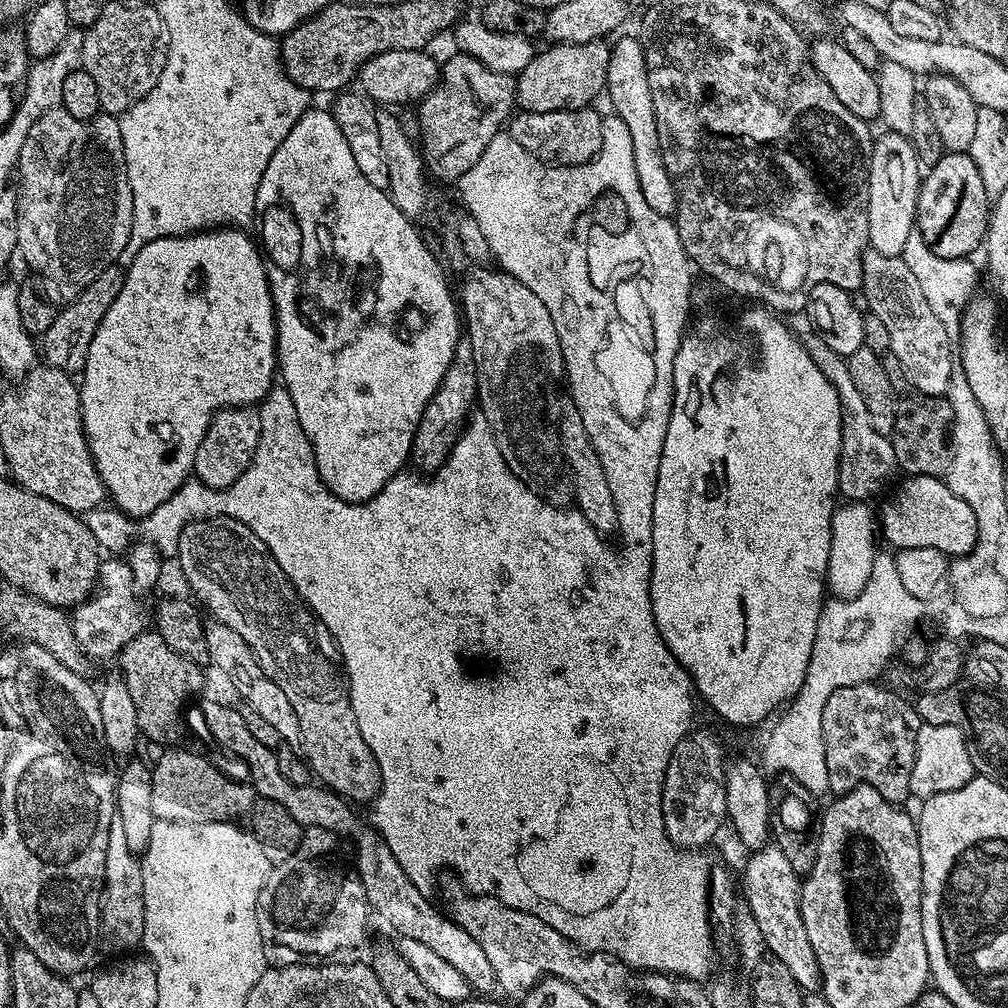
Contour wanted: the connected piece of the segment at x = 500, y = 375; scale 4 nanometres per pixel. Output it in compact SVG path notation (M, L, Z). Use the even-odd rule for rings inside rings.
M469 267L463 273L464 285L460 292L458 288L458 304L466 325L466 339L474 350L479 411L483 412L486 422L490 422L490 430L498 442L502 458L506 458L506 466L510 466L515 476L534 494L538 494L541 500L557 506L571 505L574 493L572 481L566 475L564 453L560 450L555 431L550 430L549 425L548 428L544 425L545 417L542 415L544 387L548 379L556 380L564 376L562 346L558 342L558 330L554 330L554 318L550 318L550 310L542 306L542 298L538 298L530 286L518 282L518 278L506 271L491 272L490 268Z

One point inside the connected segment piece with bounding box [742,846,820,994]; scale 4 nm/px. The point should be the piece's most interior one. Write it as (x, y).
(771, 885)

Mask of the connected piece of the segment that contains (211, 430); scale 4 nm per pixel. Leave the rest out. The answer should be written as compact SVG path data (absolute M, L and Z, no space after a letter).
M255 407L222 408L208 423L202 446L196 451L195 479L207 488L223 490L231 486L242 473L248 469L262 434L260 413Z

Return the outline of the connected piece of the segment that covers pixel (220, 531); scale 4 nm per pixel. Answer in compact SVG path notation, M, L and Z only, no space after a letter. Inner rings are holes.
M228 516L193 520L185 525L181 532L179 529L178 539L174 544L174 556L180 559L184 580L193 592L191 595L203 605L206 612L208 607L207 615L213 621L230 626L230 630L238 630L238 634L242 634L246 646L250 646L265 674L288 695L298 714L302 752L311 775L315 779L317 776L321 785L327 786L349 802L375 800L380 790L380 771L374 754L370 754L366 742L362 742L362 734L358 730L358 722L352 709L350 688L340 659L340 649L336 647L336 640L330 630L326 630L326 626L312 609L297 596L296 589L270 554L262 538L258 538L258 534L250 530L250 526L240 520L231 520Z

